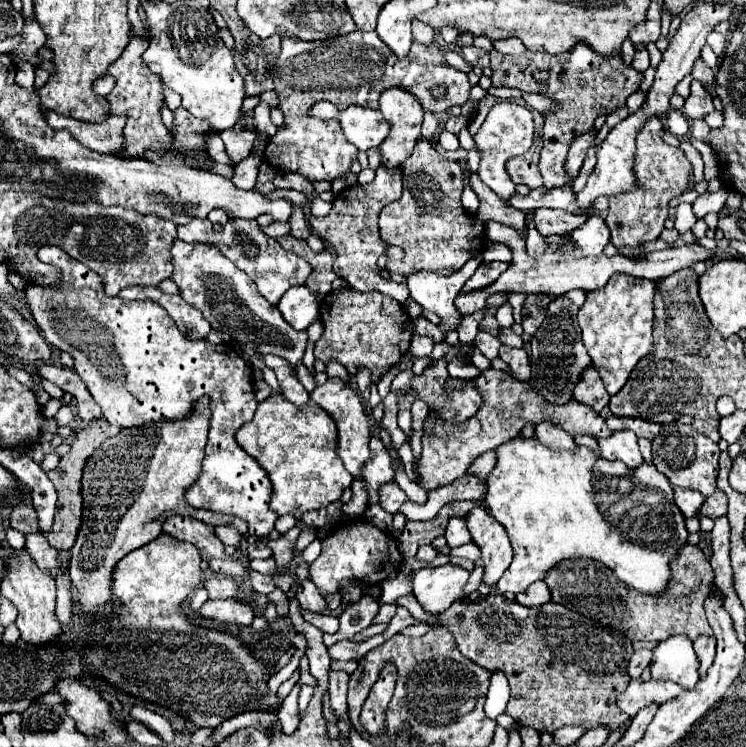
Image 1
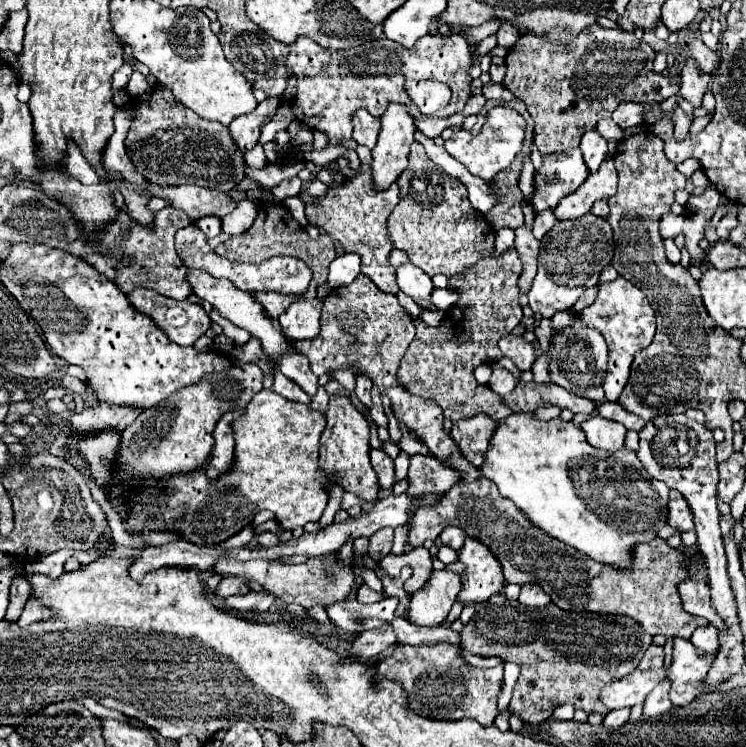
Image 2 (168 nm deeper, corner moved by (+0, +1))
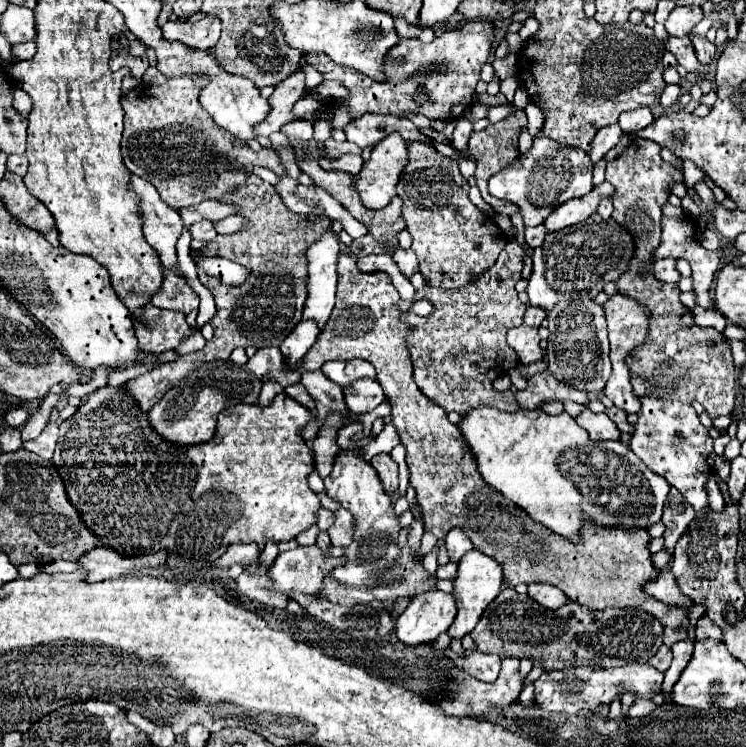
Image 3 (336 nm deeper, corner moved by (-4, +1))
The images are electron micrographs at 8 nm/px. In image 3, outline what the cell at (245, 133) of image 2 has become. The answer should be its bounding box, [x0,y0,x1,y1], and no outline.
[255,69,305,137]

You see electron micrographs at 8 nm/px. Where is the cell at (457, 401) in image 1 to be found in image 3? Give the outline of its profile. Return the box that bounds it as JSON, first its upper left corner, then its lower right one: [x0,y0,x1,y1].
[401,239,525,415]

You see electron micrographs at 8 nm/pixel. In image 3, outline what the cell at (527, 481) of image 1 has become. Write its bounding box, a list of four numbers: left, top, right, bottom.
[457,407,669,541]

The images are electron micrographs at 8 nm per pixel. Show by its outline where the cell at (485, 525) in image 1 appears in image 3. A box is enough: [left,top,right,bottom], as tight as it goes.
[447,549,503,639]

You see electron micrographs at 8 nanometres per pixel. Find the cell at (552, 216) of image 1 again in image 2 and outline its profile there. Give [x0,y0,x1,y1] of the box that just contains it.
[533,209,559,239]

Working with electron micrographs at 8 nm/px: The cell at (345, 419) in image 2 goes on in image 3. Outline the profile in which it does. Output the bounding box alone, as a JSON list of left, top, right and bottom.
[325,449,401,587]

